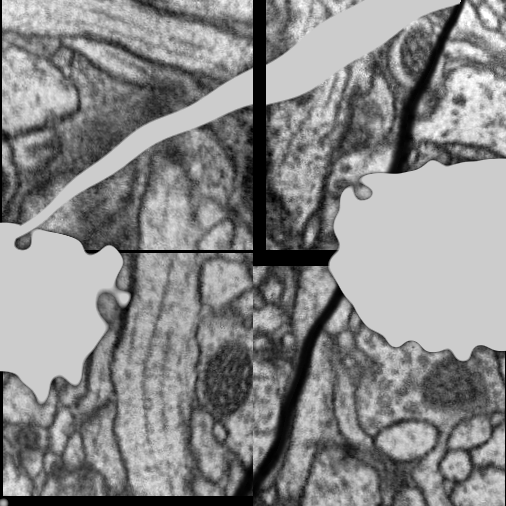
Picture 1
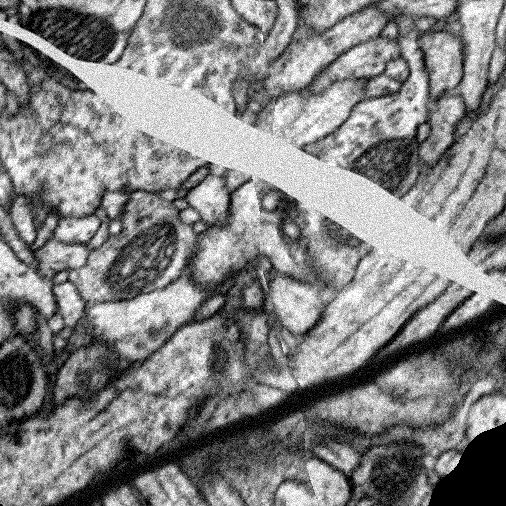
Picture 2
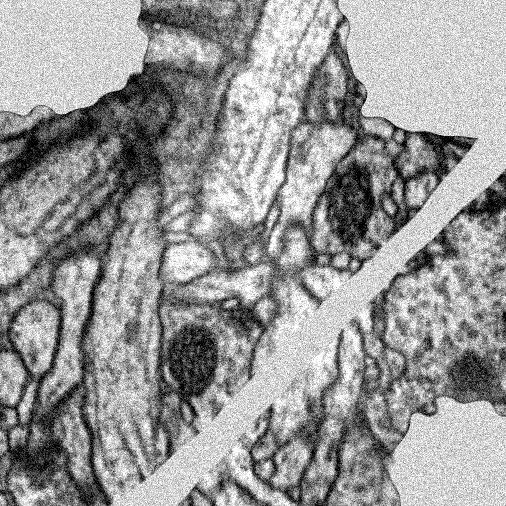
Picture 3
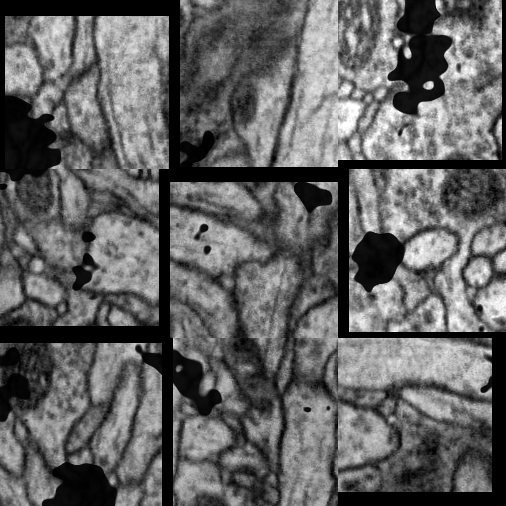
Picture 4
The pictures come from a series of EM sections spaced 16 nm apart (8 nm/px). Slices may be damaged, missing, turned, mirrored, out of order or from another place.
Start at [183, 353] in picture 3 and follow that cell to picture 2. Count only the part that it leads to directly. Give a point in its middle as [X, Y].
[363, 164]

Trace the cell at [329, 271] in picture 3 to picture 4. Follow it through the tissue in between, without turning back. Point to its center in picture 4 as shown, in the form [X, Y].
[342, 117]

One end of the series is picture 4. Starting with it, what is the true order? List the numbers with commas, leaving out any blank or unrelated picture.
4, 1, 2, 3

